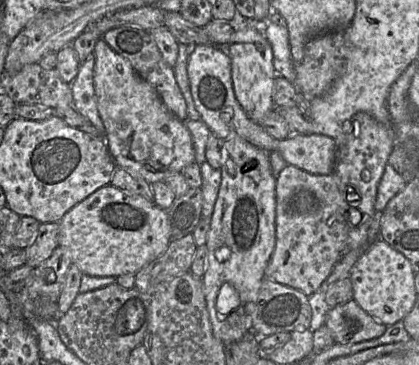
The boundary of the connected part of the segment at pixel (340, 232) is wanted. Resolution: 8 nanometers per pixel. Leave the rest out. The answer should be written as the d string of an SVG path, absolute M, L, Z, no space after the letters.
M287 164L277 177L276 245L265 278L298 289L308 297L323 290L335 265L349 252L350 208L345 185L336 174L312 174Z

